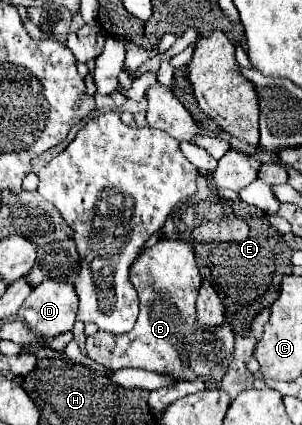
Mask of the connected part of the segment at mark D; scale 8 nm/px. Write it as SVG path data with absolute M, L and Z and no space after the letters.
M42 281L24 299L18 317L40 337L52 339L60 333L72 331L78 311L78 295L72 283Z

